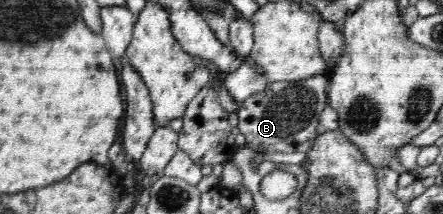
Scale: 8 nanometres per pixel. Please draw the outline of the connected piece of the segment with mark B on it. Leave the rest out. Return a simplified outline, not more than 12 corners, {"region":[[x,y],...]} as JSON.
{"region":[[328,74],[268,82],[237,114],[248,147],[307,154]]}

